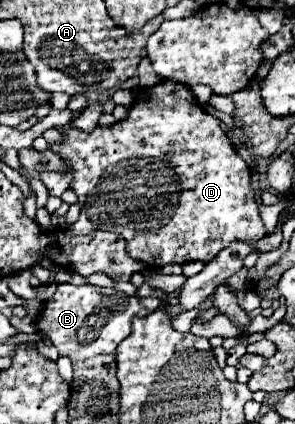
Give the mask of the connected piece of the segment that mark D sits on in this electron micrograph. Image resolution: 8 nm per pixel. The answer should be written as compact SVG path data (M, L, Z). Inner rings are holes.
M161 80L137 94L125 120L107 128L97 126L91 134L77 128L63 132L63 140L51 144L51 150L65 162L59 172L73 170L69 188L79 198L81 218L69 226L71 236L89 234L93 230L113 230L125 238L127 254L149 268L195 260L207 262L235 240L261 240L267 232L253 198L251 170L229 138L219 134L219 128L221 122L195 102L185 84ZM153 160L159 162L157 170L153 170Z

